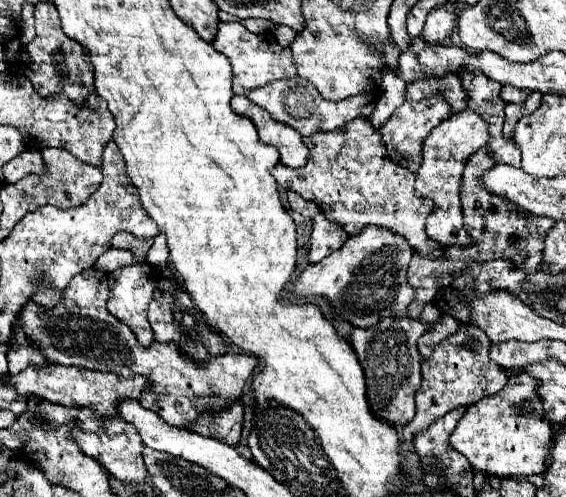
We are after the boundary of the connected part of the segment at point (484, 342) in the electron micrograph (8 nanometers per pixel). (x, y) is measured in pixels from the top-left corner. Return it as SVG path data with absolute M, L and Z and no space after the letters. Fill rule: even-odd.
M462 325L458 333L436 345L432 357L422 363L422 385L416 391L416 417L402 429L404 439L412 439L414 433L424 431L432 421L444 417L448 411L470 407L476 401L504 389L508 377L500 365L490 359L490 345L492 343L486 333L474 325Z

